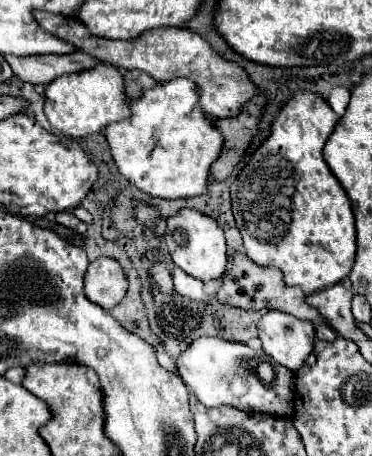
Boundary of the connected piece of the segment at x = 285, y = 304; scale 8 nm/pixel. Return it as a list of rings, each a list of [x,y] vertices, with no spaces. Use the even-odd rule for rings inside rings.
[[[234,252],[232,254],[232,268],[230,274],[224,276],[224,282],[216,294],[220,304],[242,308],[242,310],[280,310],[286,314],[292,314],[300,320],[310,320],[310,322],[326,322],[314,306],[306,304],[306,294],[300,288],[290,288],[282,282],[282,272],[276,268],[264,268],[258,266],[256,262],[250,262],[246,254]]]

